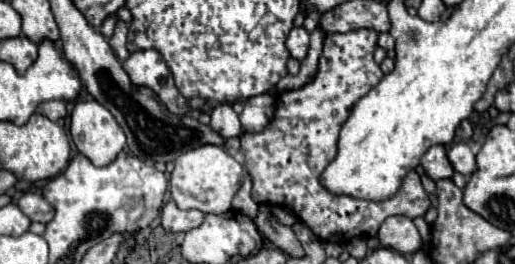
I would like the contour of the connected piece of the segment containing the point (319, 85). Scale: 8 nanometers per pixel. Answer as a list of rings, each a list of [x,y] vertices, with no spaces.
[[[357,29],[357,31],[349,31],[349,33],[327,35],[323,39],[323,51],[319,57],[319,71],[317,71],[315,79],[301,89],[281,93],[275,115],[263,131],[259,131],[259,133],[247,133],[245,131],[241,135],[241,149],[239,151],[243,151],[243,155],[245,155],[243,167],[247,169],[247,173],[253,179],[253,189],[251,189],[253,201],[259,205],[287,207],[305,225],[309,225],[309,229],[313,229],[313,233],[317,233],[317,237],[321,237],[323,241],[339,243],[339,245],[347,245],[353,237],[359,237],[359,235],[375,237],[381,221],[385,221],[385,217],[389,217],[389,215],[405,215],[409,219],[415,219],[415,217],[425,215],[425,211],[431,207],[429,197],[421,185],[421,177],[417,175],[417,171],[409,171],[403,177],[401,187],[395,193],[395,197],[389,197],[385,201],[363,201],[363,199],[355,199],[355,197],[347,197],[347,195],[333,195],[319,181],[323,169],[337,155],[337,137],[339,137],[341,125],[347,121],[353,105],[363,95],[367,95],[371,91],[371,87],[375,87],[383,77],[379,65],[373,61],[375,45],[377,45],[377,33],[371,29]]]

